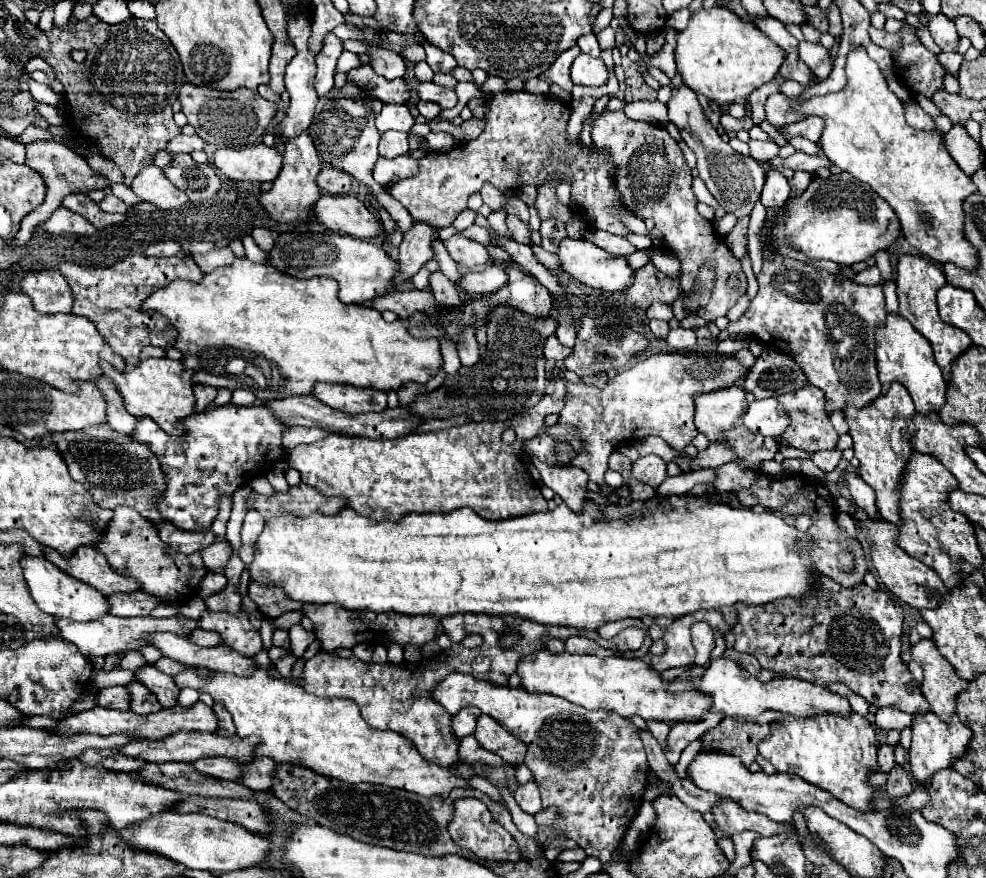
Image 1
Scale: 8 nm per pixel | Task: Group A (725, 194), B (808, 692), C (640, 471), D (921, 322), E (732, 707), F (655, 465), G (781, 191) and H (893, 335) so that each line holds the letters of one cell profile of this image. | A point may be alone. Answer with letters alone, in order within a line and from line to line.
A
B E
C F
D
G
H

